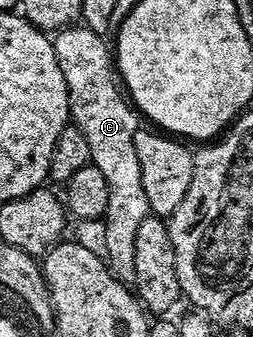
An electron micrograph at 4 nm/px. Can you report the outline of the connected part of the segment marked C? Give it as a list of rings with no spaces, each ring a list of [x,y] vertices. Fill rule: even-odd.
[[[76,23],[54,34],[53,44],[69,99],[70,120],[89,143],[91,164],[105,175],[109,186],[109,203],[101,220],[105,223],[105,258],[107,267],[118,281],[134,282],[133,258],[137,256],[135,240],[141,223],[151,213],[145,187],[141,187],[141,163],[137,159],[135,132],[141,128],[141,117],[128,94],[121,88],[121,78],[113,60],[113,49],[100,34]]]

